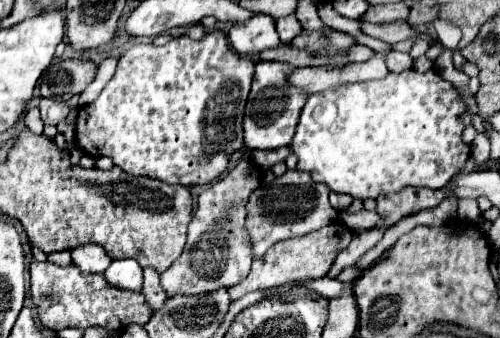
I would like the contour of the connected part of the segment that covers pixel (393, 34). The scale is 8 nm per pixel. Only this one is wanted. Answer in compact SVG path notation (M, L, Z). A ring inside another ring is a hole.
M360 22L360 30L372 38L380 38L388 44L396 44L408 36L414 36L418 38L420 34L414 32L414 28L410 26L404 26L404 24L390 24L390 26L378 26L378 24L366 24L366 22Z

